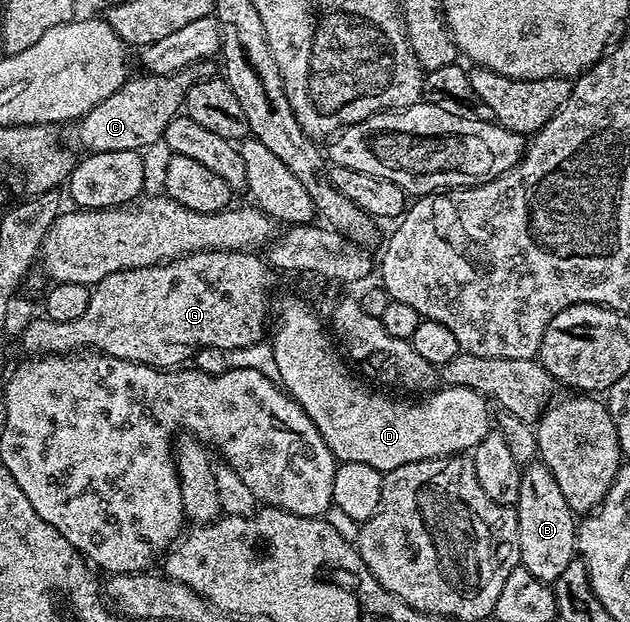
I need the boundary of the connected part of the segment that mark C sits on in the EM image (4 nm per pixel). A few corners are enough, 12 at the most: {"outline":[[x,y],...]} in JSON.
{"outline":[[209,64],[131,76],[79,117],[83,154],[146,151]]}

